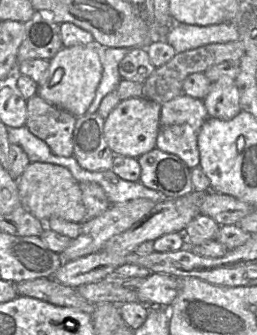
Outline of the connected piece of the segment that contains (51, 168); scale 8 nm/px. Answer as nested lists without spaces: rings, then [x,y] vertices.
[[[30,162],[17,179],[17,186],[21,206],[42,222],[47,222],[50,218],[77,223],[85,220],[80,182],[67,168],[52,163]]]

